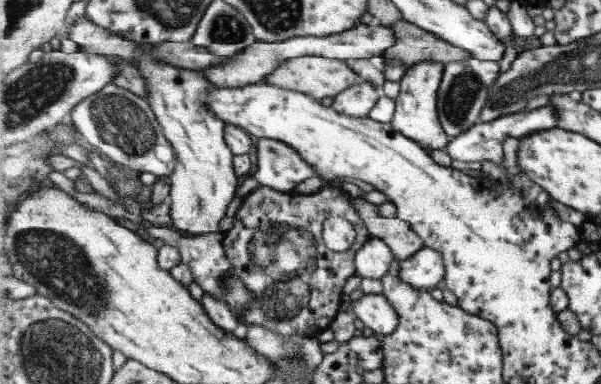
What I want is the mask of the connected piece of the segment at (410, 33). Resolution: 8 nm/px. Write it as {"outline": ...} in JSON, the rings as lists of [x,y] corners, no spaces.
{"outline":[[[406,19],[396,21],[390,26],[395,35],[395,44],[384,53],[384,59],[399,60],[406,67],[422,62],[443,62],[447,65],[458,60],[472,58],[470,52],[457,48],[439,37],[420,28],[420,25],[408,22]]]}

